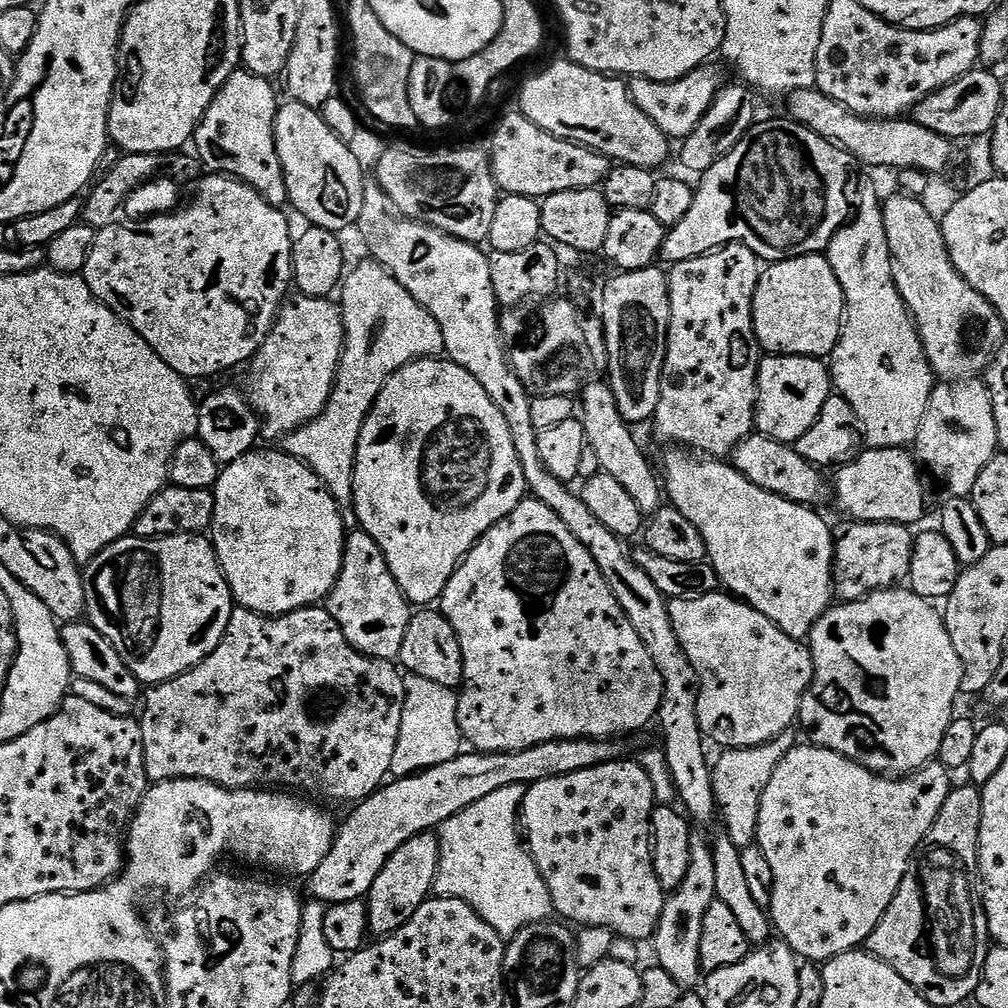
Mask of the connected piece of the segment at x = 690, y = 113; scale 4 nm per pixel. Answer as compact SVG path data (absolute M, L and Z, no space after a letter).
M712 62L703 64L701 68L690 70L690 74L670 82L633 79L630 84L632 100L638 106L638 110L642 110L642 114L646 114L650 122L654 122L654 126L658 126L665 136L669 138L689 136L694 126L702 122L706 110L710 110L720 89L725 87L726 80L714 65Z

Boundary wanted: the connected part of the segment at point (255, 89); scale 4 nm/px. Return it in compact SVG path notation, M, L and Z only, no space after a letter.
M237 70L224 83L222 90L214 98L214 102L210 102L210 110L206 110L202 122L196 128L194 145L196 144L196 152L200 155L201 162L208 167L209 173L223 174L242 180L254 190L258 190L258 194L262 194L266 202L270 202L275 208L283 209L288 204L288 191L282 162L278 158L276 149L278 99L276 100L276 92L272 89L272 84L271 79L255 76L254 73L247 70Z

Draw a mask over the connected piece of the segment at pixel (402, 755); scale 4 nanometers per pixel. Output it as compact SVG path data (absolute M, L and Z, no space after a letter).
M411 674L404 676L404 689L406 698L402 710L402 730L398 730L398 746L394 746L391 770L391 775L396 778L412 776L415 772L425 772L442 762L450 762L450 758L460 755L462 751L462 737L458 726L459 695L451 688L438 686L438 682L430 682L430 678L418 678Z

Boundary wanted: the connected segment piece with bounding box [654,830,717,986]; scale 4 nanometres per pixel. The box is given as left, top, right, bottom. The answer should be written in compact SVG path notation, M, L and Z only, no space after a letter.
M696 830L692 833L692 845L690 846L690 870L686 872L686 878L682 880L682 886L665 899L662 918L656 927L654 943L656 943L656 956L659 967L665 968L671 976L680 984L692 986L696 979L701 979L700 951L702 950L702 921L706 919L706 910L717 900L714 878L714 854L709 837L703 836L703 831Z

